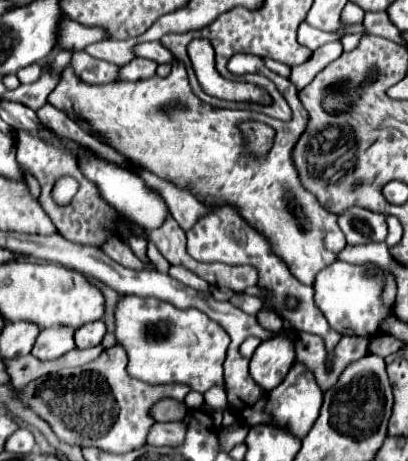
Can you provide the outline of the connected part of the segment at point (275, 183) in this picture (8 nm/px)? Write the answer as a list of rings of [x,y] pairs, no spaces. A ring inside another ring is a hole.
[[[236,53],[227,64],[235,75],[256,73],[279,83],[279,93],[287,99],[293,117],[291,121],[279,121],[257,111],[231,111],[215,109],[201,99],[197,99],[189,87],[187,71],[181,61],[173,61],[173,71],[169,77],[151,77],[135,83],[107,83],[107,85],[87,85],[67,67],[61,75],[61,83],[49,95],[49,103],[61,111],[77,111],[77,115],[93,129],[101,131],[113,149],[129,157],[133,163],[153,171],[161,179],[175,183],[181,189],[191,191],[197,199],[207,203],[233,203],[239,213],[259,229],[273,243],[273,251],[285,259],[293,275],[305,283],[313,285],[321,269],[337,261],[339,251],[345,247],[345,235],[337,225],[337,215],[325,211],[315,195],[311,195],[299,181],[297,171],[291,163],[291,147],[299,139],[307,123],[307,111],[303,109],[297,87],[269,71],[261,57]],[[179,101],[187,109],[165,111],[165,105]],[[257,119],[271,125],[277,135],[273,149],[265,159],[251,159],[241,147],[241,135],[237,133],[237,123]]]

